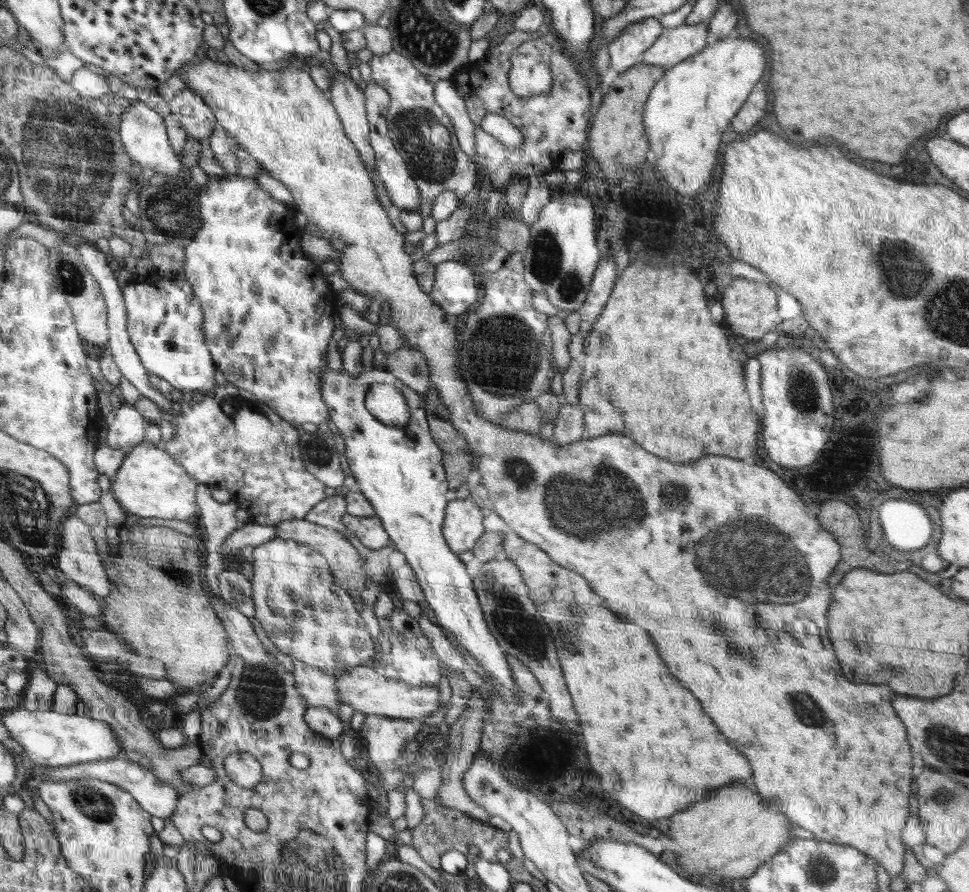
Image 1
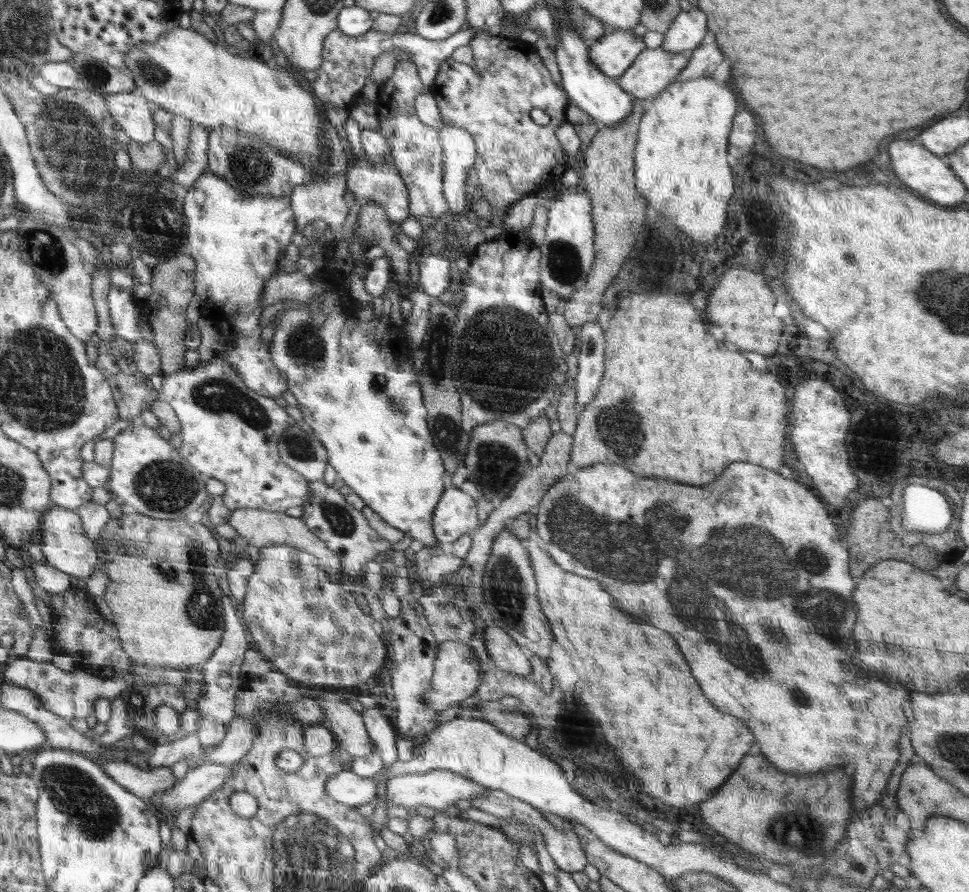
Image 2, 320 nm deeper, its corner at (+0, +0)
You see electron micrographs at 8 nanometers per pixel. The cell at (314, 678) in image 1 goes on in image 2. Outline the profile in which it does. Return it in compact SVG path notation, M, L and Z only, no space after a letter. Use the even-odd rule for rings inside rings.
M332 692L314 699L322 708L328 728L341 744L341 750L346 750L357 758L368 756L373 750L373 741L369 737L360 713L350 709L348 700L342 701L340 695Z

